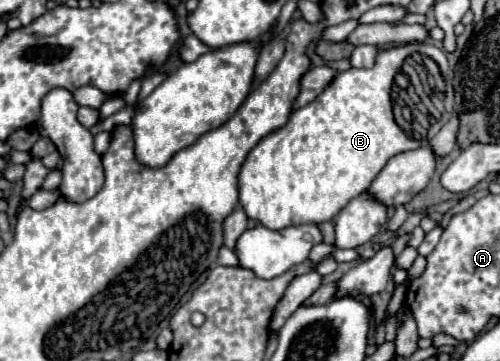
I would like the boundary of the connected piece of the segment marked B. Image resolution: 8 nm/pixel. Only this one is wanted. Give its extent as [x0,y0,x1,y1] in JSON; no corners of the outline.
[238,42,432,230]

